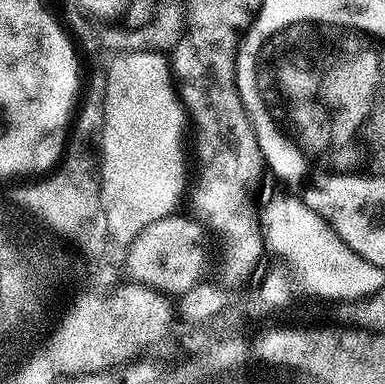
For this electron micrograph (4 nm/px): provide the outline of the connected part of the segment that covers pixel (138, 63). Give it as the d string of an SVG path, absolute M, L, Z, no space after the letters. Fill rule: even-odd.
M159 51L146 52L126 52L115 57L112 65L108 64L106 70L111 75L111 83L108 87L108 96L105 98L105 134L104 134L104 191L103 202L108 213L108 220L111 221L111 228L115 232L128 236L134 231L141 231L147 224L153 224L156 220L161 220L173 215L176 208L176 183L184 176L184 162L180 158L180 123L185 123L186 113L180 103L178 94L174 89L169 63L163 58Z

